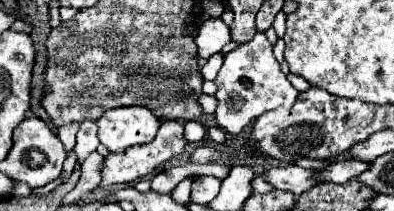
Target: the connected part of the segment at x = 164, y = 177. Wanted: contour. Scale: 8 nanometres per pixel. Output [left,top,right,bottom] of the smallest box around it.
[151,163,230,194]

